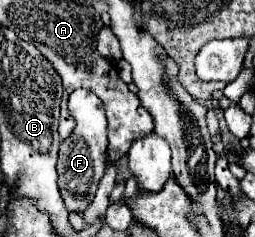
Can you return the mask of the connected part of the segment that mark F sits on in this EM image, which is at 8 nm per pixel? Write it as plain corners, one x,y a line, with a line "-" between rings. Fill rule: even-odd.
75,90
69,96
69,112
75,120
73,134
61,142
59,148
59,190
65,200
67,210
83,212
89,202
95,196
97,184
105,170
105,152
107,152
107,120
105,120
105,108
101,100
89,92
89,90

